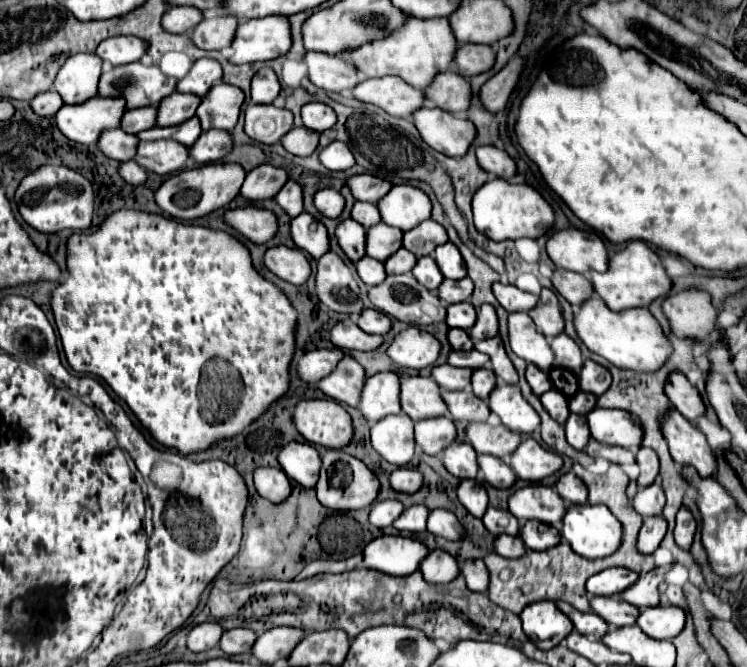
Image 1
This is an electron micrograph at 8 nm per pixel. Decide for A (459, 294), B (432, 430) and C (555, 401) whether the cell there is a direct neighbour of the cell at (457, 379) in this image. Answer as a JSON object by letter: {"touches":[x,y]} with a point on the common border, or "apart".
{"A":"apart","B":"apart","C":"apart"}

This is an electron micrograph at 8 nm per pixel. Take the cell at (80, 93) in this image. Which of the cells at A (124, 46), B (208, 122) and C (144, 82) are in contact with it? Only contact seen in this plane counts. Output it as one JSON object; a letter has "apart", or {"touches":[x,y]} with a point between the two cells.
{"A":{"touches":[99,58]},"B":"apart","C":{"touches":[98,80]}}

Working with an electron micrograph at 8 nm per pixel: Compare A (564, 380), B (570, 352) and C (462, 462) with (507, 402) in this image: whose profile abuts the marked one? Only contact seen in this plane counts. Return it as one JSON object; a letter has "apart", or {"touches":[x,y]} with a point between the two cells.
{"A":"apart","B":"apart","C":"apart"}

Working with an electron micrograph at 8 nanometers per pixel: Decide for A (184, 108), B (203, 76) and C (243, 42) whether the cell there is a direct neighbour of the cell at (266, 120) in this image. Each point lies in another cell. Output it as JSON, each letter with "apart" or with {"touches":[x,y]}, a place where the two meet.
{"A":"apart","B":"apart","C":"apart"}

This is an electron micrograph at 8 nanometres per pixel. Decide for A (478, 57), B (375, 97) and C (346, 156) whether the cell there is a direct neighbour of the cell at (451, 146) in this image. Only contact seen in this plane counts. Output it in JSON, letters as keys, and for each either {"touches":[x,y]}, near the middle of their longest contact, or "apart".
{"A":"apart","B":{"touches":[417,110]},"C":"apart"}

